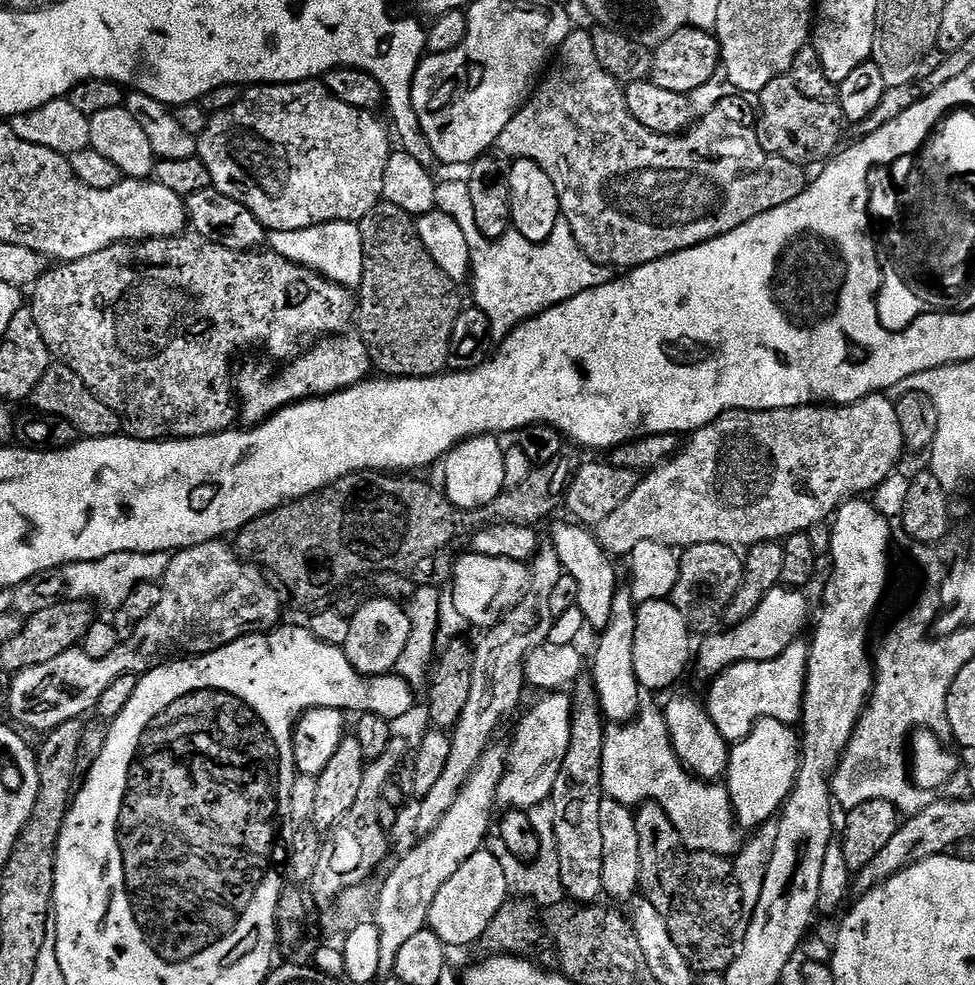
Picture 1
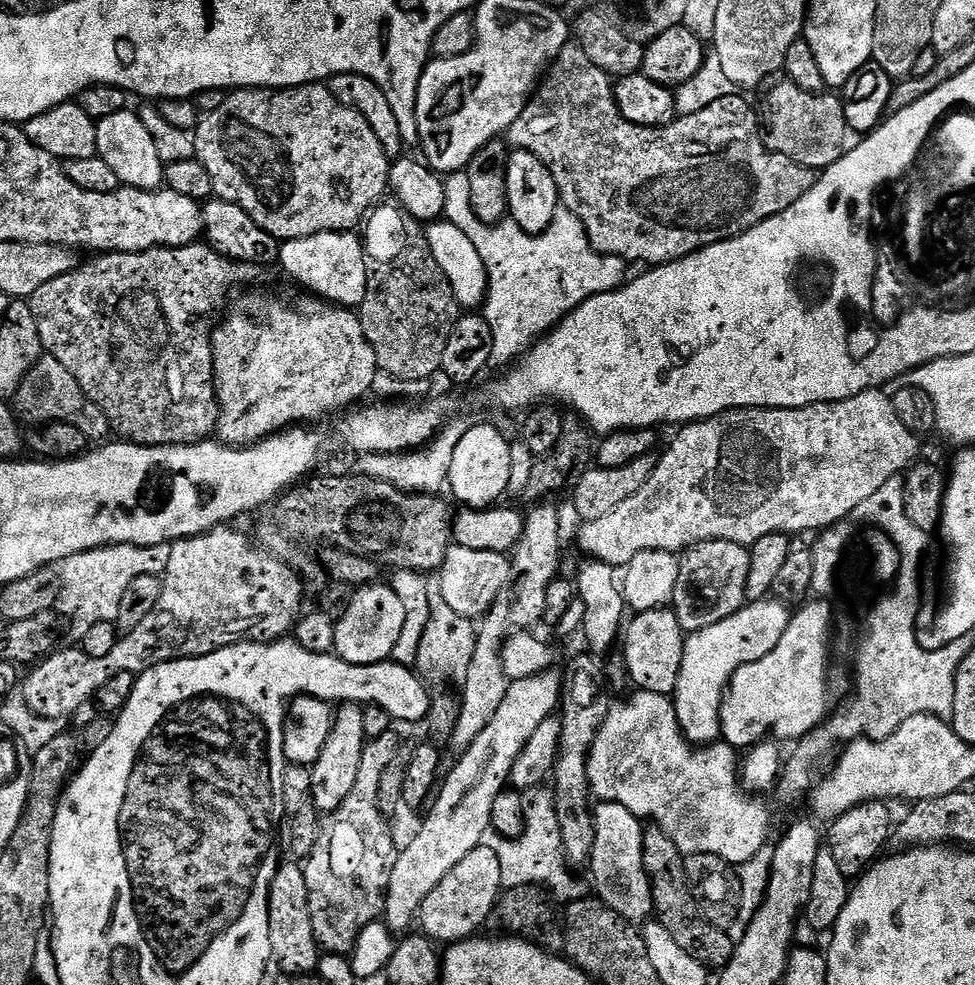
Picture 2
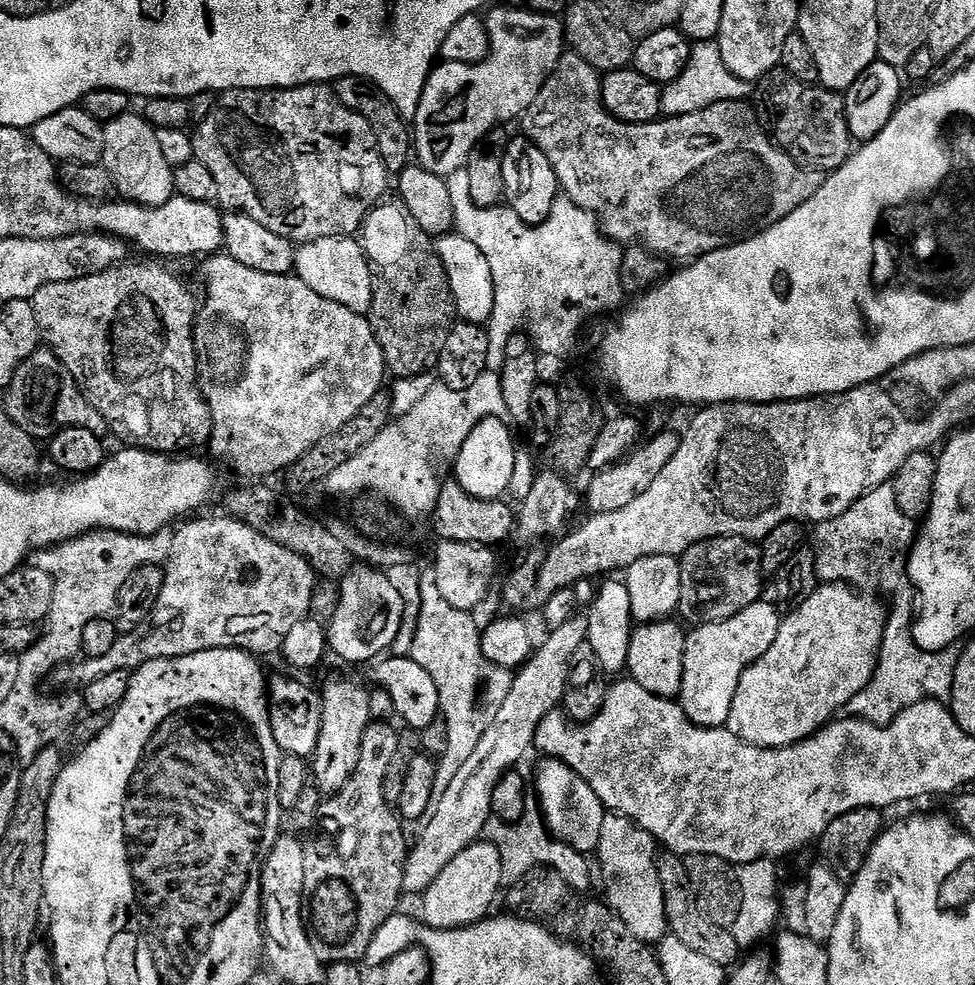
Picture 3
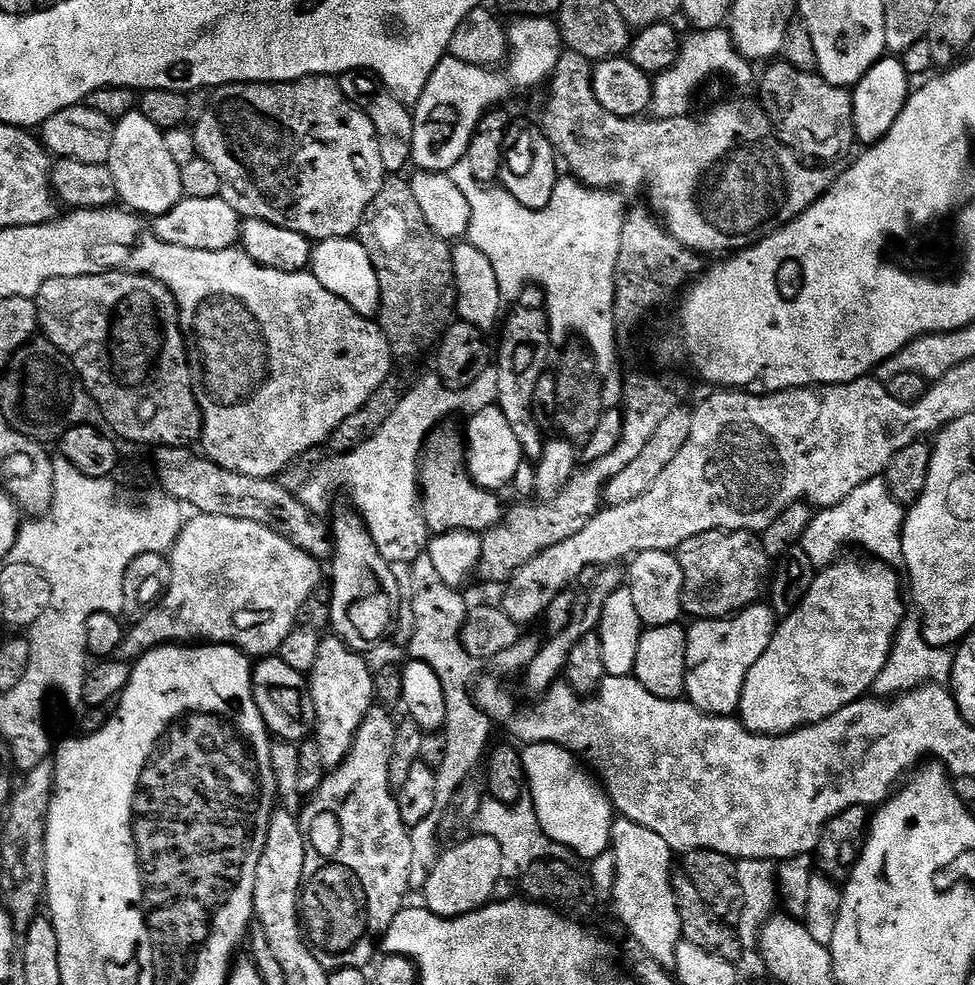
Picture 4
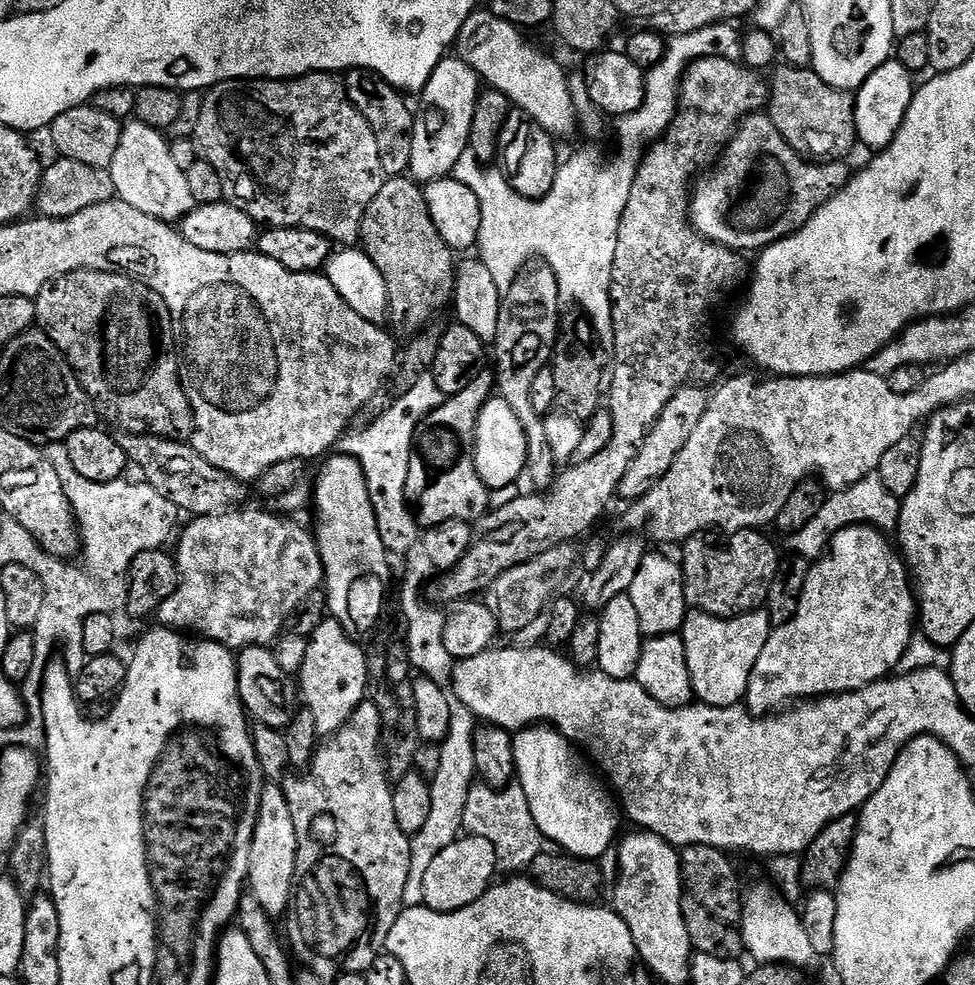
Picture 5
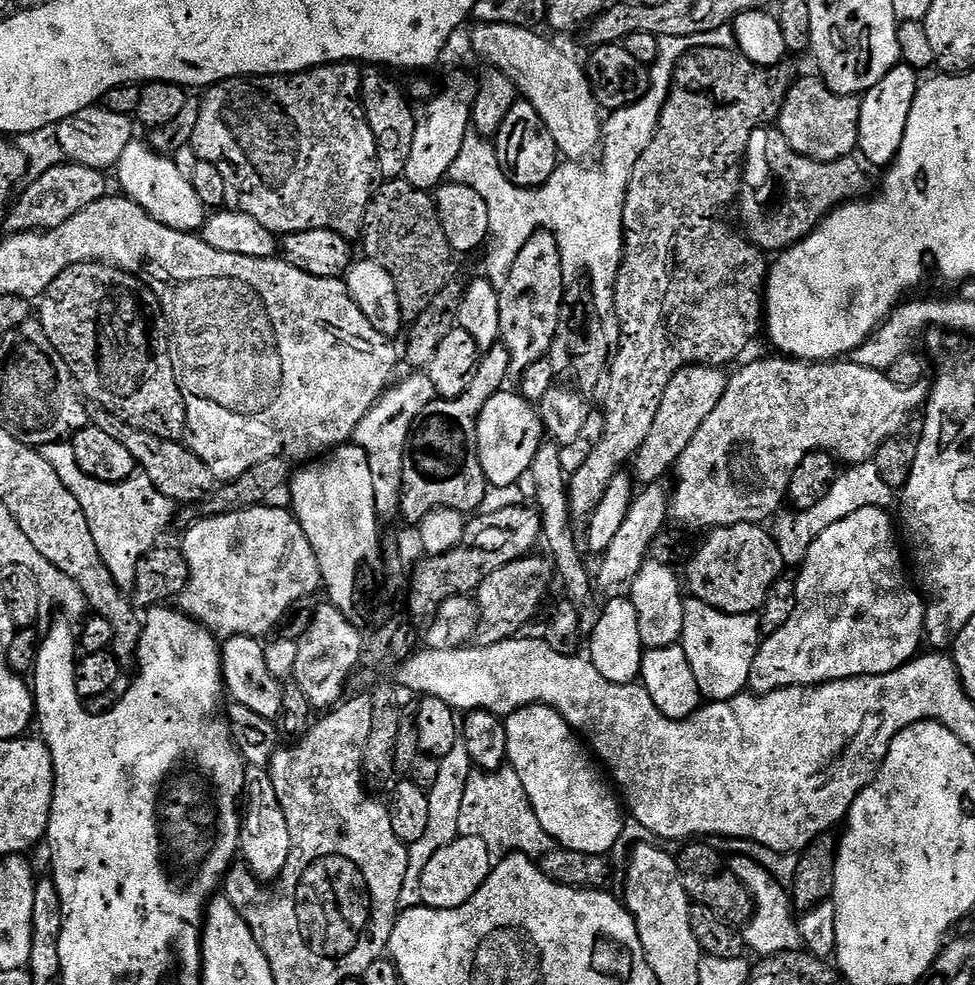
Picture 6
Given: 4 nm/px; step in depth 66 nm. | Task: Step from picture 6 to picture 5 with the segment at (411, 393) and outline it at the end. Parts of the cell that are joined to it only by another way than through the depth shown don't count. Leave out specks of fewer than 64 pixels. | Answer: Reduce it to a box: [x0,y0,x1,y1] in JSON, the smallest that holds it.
[337,373,446,556]

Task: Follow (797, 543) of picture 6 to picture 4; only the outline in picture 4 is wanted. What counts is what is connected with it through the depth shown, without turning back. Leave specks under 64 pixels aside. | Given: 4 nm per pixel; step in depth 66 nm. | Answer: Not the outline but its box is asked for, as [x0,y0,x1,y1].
[799,478,906,570]

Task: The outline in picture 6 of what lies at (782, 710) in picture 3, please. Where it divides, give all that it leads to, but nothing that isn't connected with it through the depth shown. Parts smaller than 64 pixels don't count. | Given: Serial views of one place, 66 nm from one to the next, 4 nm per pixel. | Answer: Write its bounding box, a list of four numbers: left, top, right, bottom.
[748,508,926,694]

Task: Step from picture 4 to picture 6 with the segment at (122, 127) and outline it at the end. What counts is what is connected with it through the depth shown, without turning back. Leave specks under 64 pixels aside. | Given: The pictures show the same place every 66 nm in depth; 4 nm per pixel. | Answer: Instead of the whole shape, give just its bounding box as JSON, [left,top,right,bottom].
[119,138,206,234]

